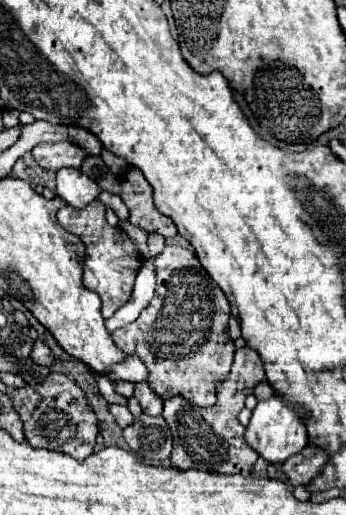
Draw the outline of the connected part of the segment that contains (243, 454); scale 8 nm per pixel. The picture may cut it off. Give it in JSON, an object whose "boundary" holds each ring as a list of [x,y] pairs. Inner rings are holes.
{"boundary":[[[245,346],[237,350],[231,372],[217,382],[217,404],[211,408],[197,408],[183,398],[165,400],[163,418],[173,434],[173,454],[171,466],[179,470],[209,470],[215,474],[251,474],[259,454],[247,446],[243,434],[245,428],[239,424],[237,414],[245,406],[245,398],[253,392],[253,388],[265,380],[263,360],[259,354]]]}

